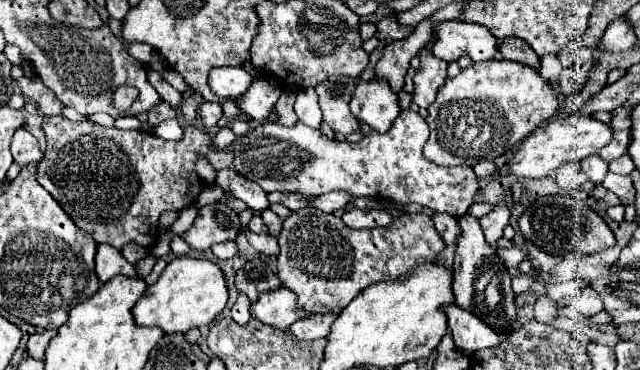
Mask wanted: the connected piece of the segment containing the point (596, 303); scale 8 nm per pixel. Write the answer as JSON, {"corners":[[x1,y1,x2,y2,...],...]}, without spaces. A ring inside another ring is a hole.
{"corners":[[584,287,578,297,576,297,576,307,578,311,584,315,584,317,592,317,596,313,600,313,604,307,602,307,602,299,600,295,592,289,592,287]]}

